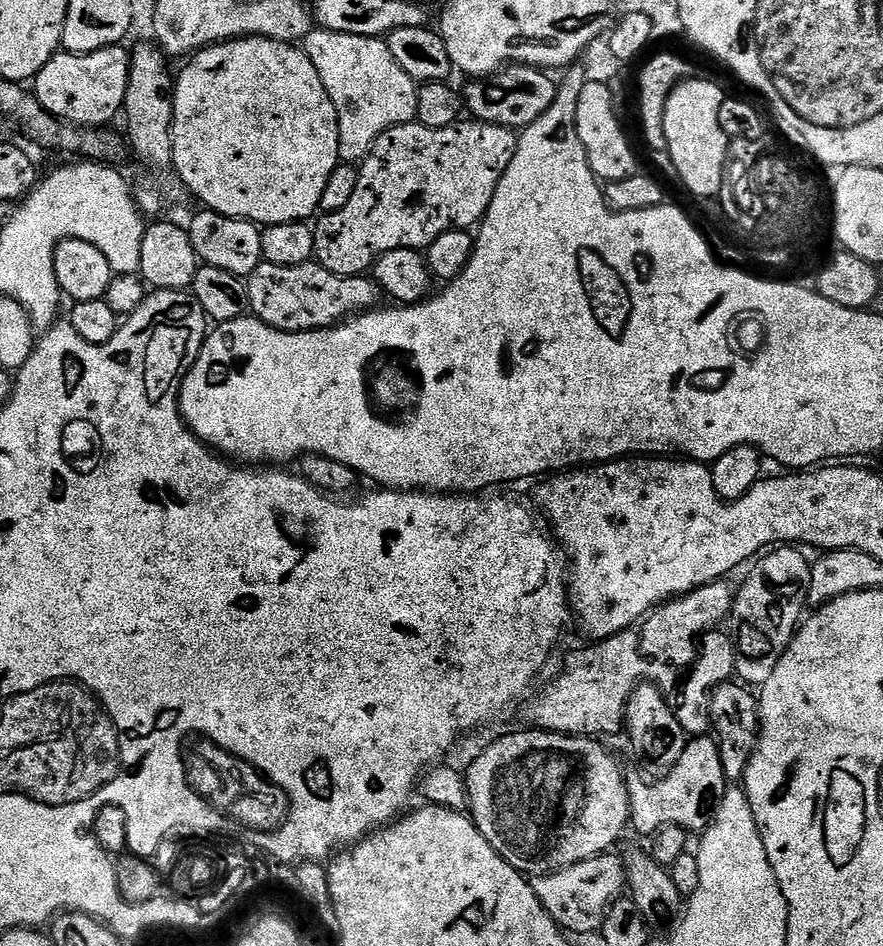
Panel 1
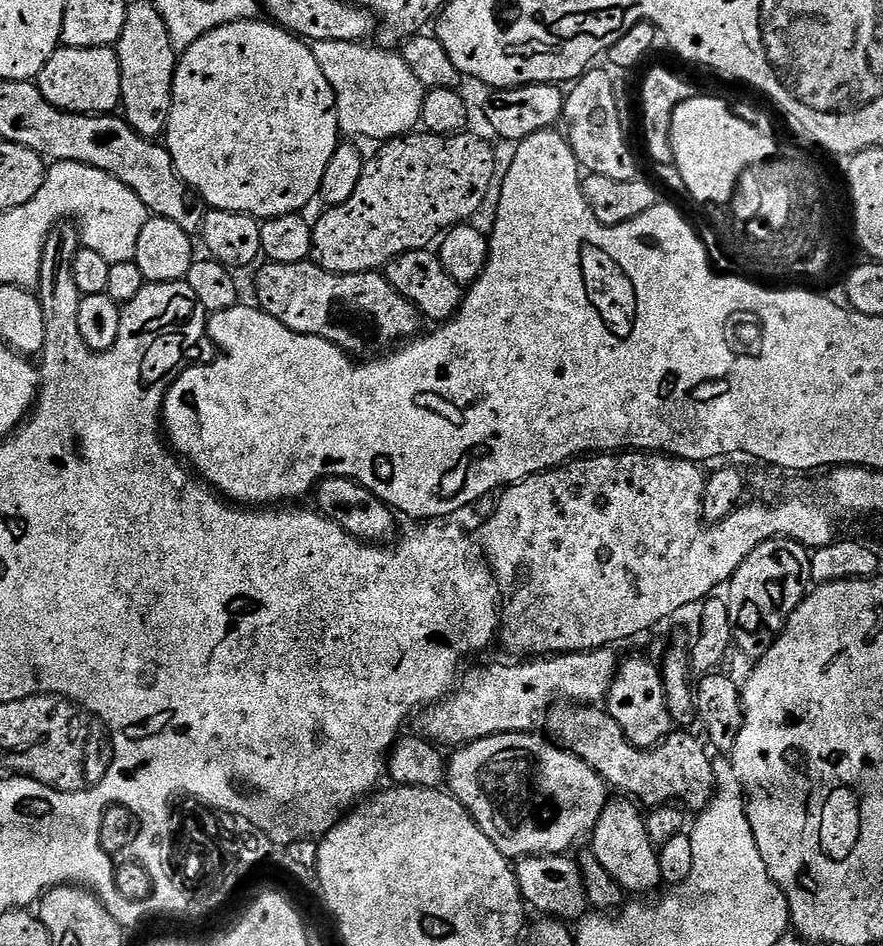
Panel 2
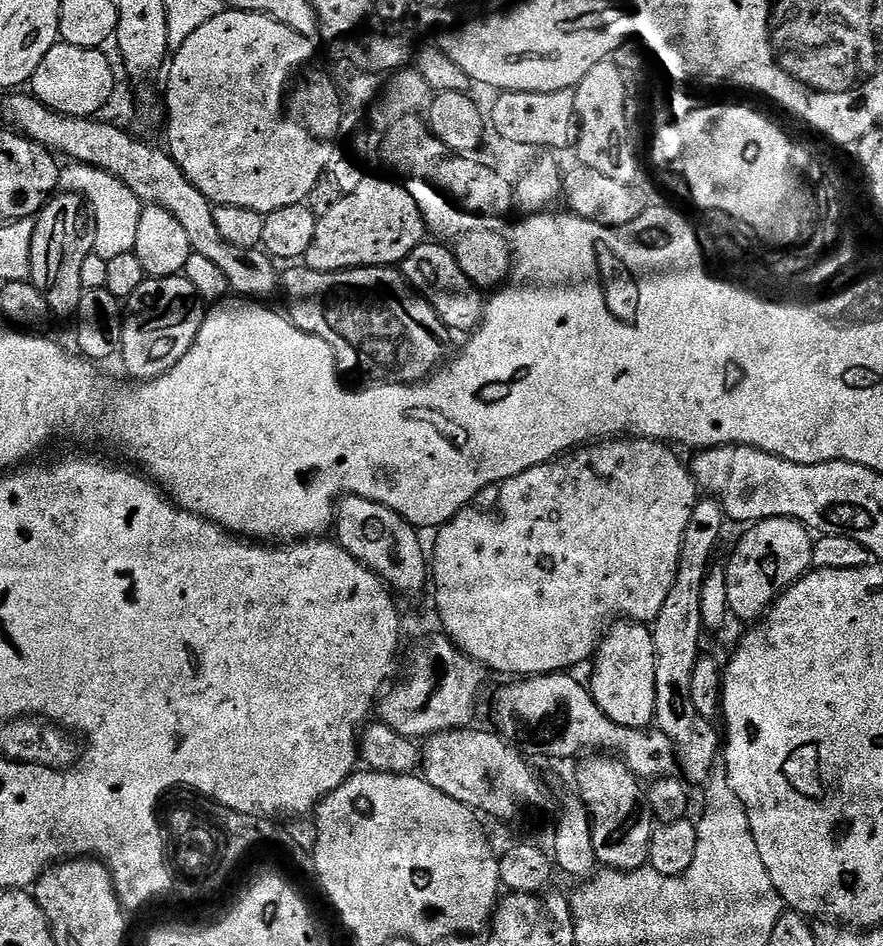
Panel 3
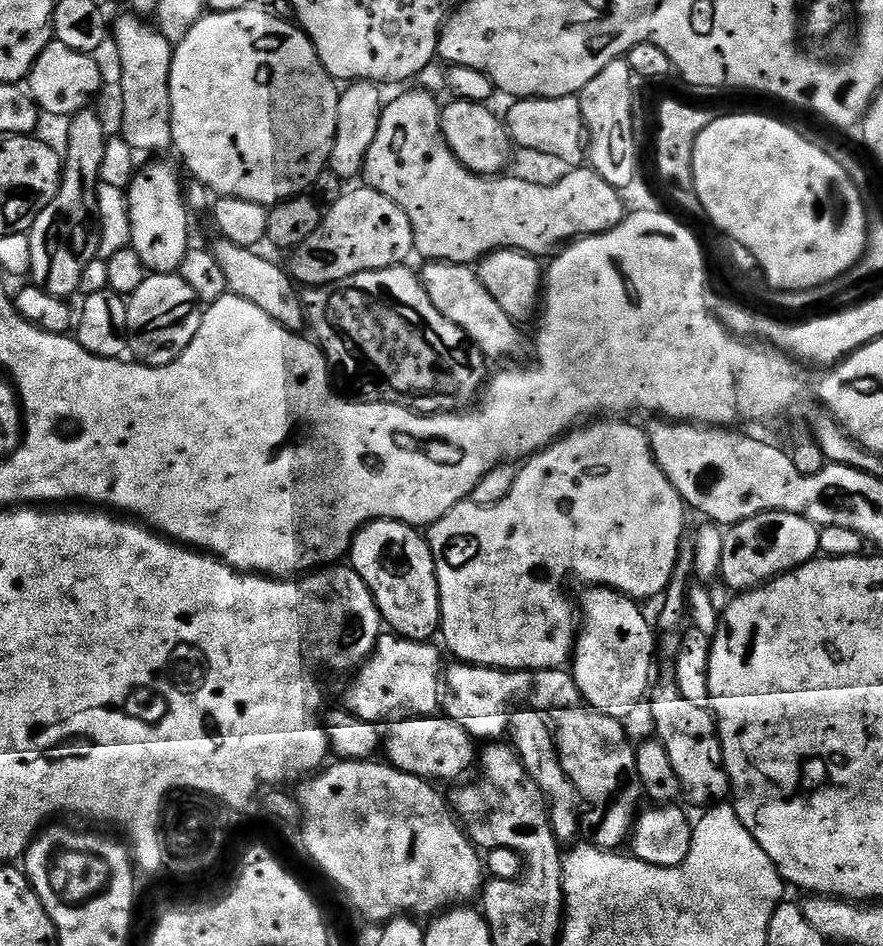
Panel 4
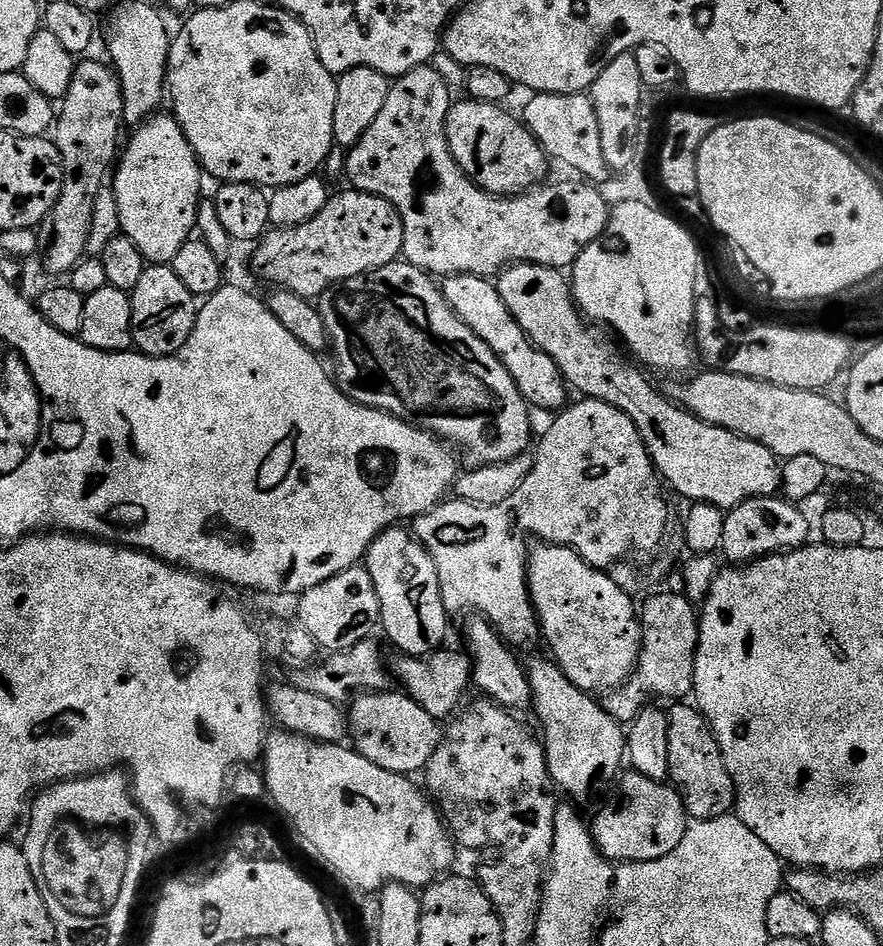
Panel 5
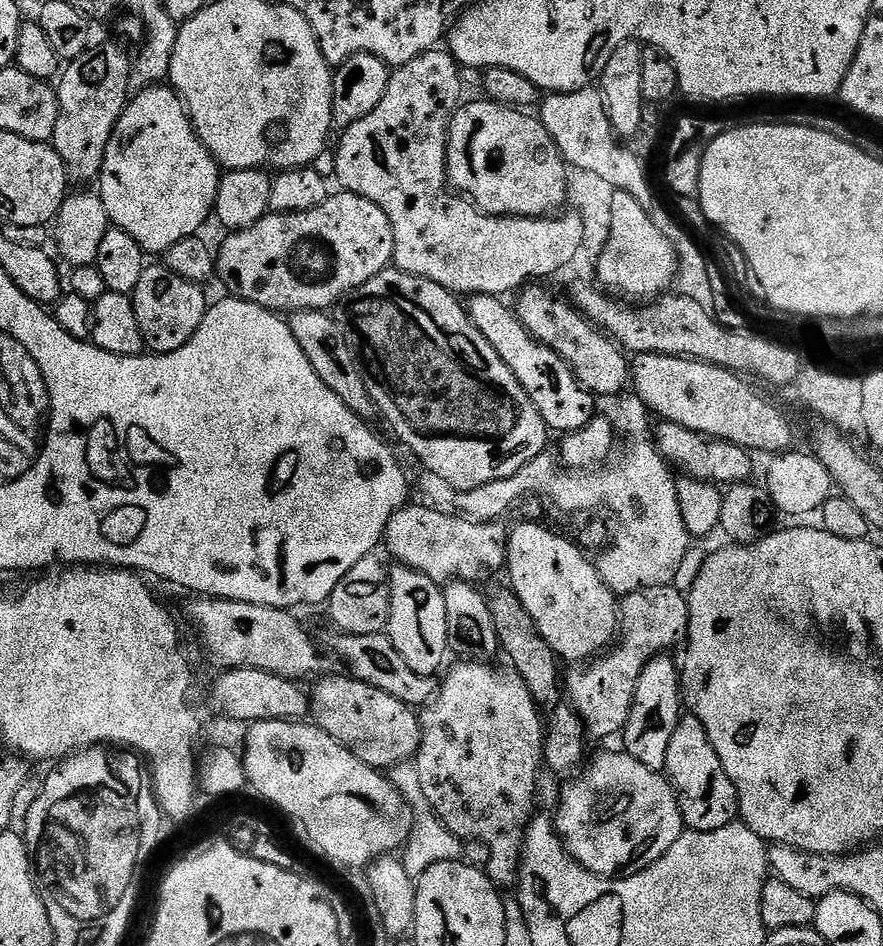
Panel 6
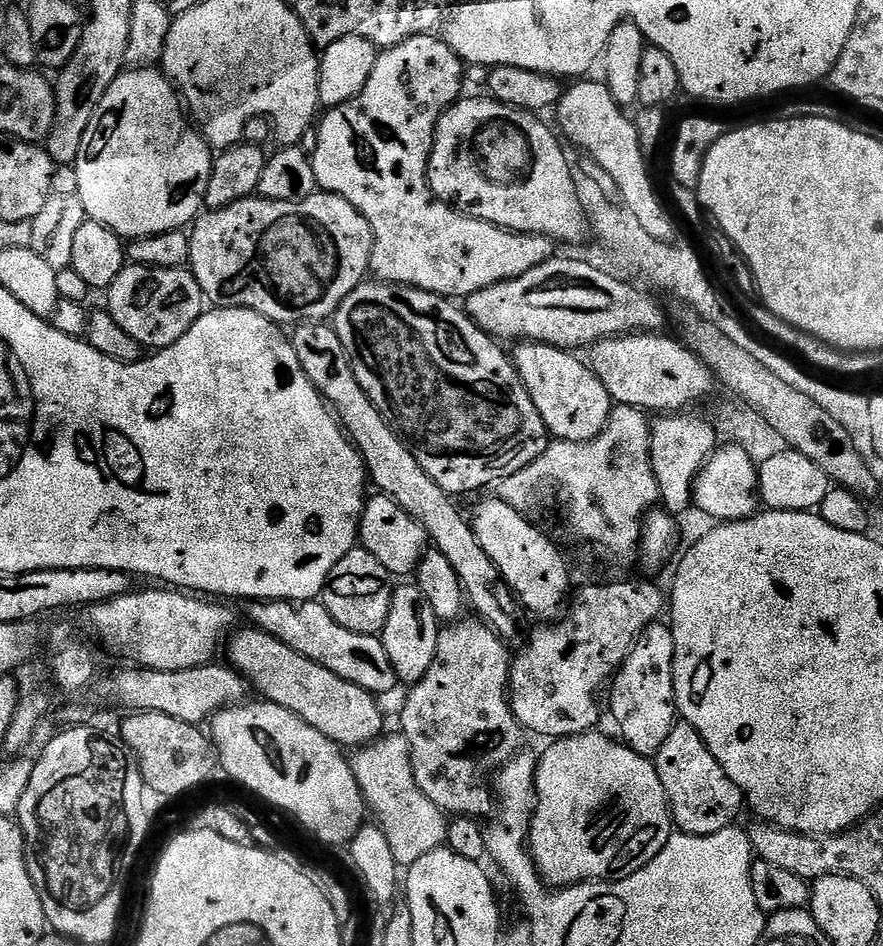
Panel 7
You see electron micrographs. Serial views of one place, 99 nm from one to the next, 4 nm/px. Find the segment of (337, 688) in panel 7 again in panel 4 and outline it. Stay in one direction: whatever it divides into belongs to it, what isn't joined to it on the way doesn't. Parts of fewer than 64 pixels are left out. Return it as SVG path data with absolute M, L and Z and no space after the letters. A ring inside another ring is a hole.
M411 714L405 715L403 718L396 718L391 721L386 727L383 729L382 732L382 752L385 756L387 763L391 764L393 768L398 769L400 772L405 772L406 774L410 774L411 776L421 776L423 780L427 780L429 782L437 782L436 780L456 780L459 781L461 778L459 776L464 776L467 774L468 771L473 771L474 765L477 763L478 760L478 744L474 737L471 736L465 728L462 726L458 726L458 722L454 722L453 720L449 720L447 716L443 714L437 714L434 716L414 716Z

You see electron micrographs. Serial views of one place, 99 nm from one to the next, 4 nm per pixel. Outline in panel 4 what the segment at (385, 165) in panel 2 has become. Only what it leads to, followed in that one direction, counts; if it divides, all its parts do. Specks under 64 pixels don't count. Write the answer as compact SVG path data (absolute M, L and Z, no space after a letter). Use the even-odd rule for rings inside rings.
M359 186L353 192L340 196L332 204L332 209L323 213L319 226L305 237L300 244L291 249L292 261L286 264L287 271L293 280L300 286L319 286L321 284L333 284L350 274L358 274L366 270L378 270L400 266L409 255L413 255L412 231L410 230L410 218L386 194L367 186Z

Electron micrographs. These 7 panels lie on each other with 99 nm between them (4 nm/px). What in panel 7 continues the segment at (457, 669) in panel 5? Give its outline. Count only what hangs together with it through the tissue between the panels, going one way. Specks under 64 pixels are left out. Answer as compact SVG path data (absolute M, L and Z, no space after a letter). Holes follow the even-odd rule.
M319 599L302 600L257 600L247 605L248 616L253 625L262 632L269 632L283 644L290 644L298 654L318 662L318 666L326 666L330 674L338 674L346 682L354 682L354 686L362 686L362 690L373 694L392 692L401 683L394 670L394 662L390 662L390 654L386 654L386 646L379 635L367 636L354 630L346 630L330 614L327 603Z

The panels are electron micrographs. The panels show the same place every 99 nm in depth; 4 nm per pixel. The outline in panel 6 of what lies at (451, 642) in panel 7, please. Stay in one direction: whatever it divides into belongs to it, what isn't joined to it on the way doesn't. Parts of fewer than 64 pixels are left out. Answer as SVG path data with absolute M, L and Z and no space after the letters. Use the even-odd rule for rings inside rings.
M492 662L456 663L460 664L447 669L444 684L442 680L434 699L419 713L420 748L414 757L418 779L429 809L458 839L465 842L477 840L490 846L492 861L486 871L493 884L515 885L524 847L524 831L538 811L546 724L526 682L516 671L507 667L495 668L496 664Z

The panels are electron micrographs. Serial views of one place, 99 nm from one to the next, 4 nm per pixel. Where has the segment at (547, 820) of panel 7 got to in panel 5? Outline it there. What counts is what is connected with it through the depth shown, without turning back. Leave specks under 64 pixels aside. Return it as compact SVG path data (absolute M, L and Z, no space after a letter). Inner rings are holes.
M633 771L621 775L615 788L616 793L601 806L600 813L590 820L596 849L606 860L621 864L641 864L669 856L690 827L688 809L680 793L667 783L651 780Z

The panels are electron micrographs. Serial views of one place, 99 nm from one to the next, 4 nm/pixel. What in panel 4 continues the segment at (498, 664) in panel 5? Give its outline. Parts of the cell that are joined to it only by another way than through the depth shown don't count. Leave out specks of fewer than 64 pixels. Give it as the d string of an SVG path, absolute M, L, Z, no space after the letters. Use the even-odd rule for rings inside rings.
M521 707L509 715L507 735L510 737L512 747L520 753L520 758L527 766L528 773L534 778L534 782L538 782L542 794L548 799L548 813L554 830L554 838L559 840L561 845L568 846L579 834L580 824L582 828L582 812L580 816L582 801L580 795L576 793L576 788L570 782L566 770L562 770L553 729L549 721L547 724L544 719L541 713L531 707Z

